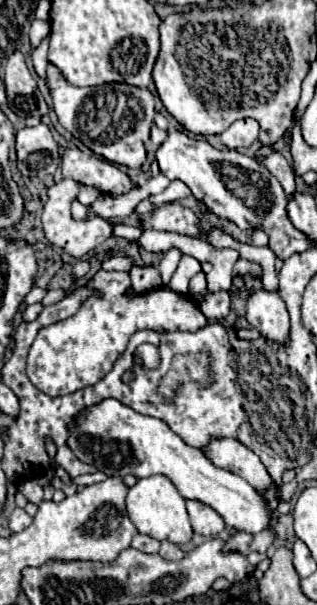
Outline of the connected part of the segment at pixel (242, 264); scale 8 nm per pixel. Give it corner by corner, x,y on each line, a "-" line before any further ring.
239,259
233,267
232,276
247,273
253,275
253,277
260,277
260,265
246,259

